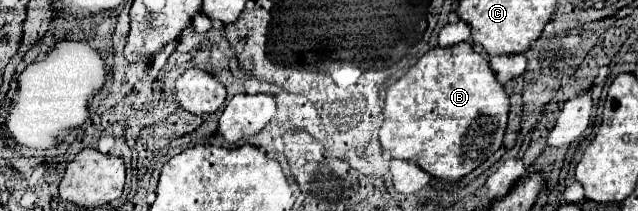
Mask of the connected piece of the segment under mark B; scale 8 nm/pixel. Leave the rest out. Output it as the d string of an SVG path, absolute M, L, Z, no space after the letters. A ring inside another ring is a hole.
M458 43L456 47L450 47L450 49L436 47L436 49L430 49L424 57L420 57L420 61L402 79L398 79L394 85L388 87L386 105L384 105L384 111L382 111L384 121L382 121L382 127L380 127L380 143L382 143L382 149L392 155L392 159L414 161L420 169L424 169L432 177L436 177L440 181L448 181L448 183L458 183L464 175L474 171L480 163L484 163L488 157L492 157L502 147L502 139L504 139L504 131L506 131L506 123L508 123L508 111L510 111L508 93L504 91L500 81L494 77L492 69L488 65L488 59L482 53L476 53L470 43Z

